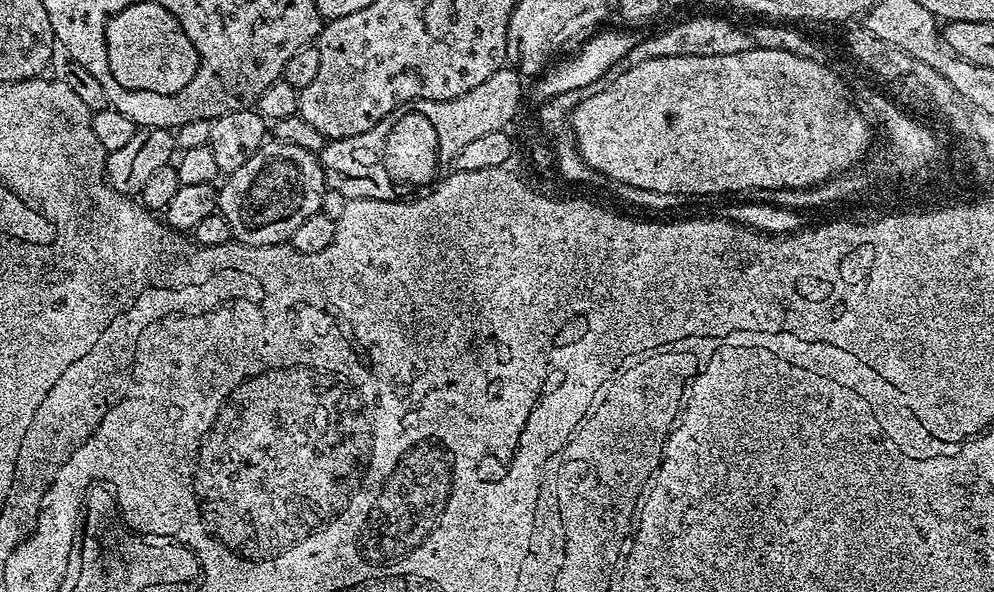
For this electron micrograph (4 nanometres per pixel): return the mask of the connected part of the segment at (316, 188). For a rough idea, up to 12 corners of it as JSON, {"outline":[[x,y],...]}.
{"outline":[[265,139],[227,173],[232,240],[288,244],[325,207],[319,155]]}

